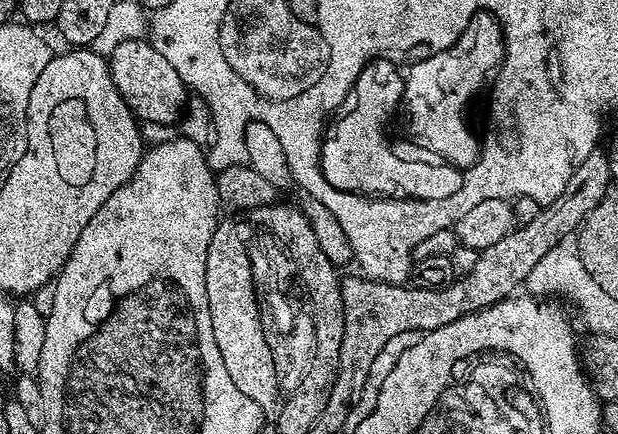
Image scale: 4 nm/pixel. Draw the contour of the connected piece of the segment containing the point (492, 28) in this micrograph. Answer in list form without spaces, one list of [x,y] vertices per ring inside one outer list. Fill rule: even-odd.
[[[477,16],[469,18],[469,22],[455,32],[453,44],[447,44],[445,52],[413,52],[413,62],[405,64],[399,70],[391,71],[392,81],[399,87],[399,104],[401,108],[395,108],[391,114],[387,114],[381,138],[397,160],[405,162],[417,162],[429,160],[441,166],[463,166],[465,176],[465,164],[469,164],[469,175],[473,175],[473,158],[475,158],[475,142],[469,138],[467,132],[463,132],[461,124],[461,106],[465,98],[471,94],[475,84],[479,84],[487,74],[493,72],[493,66],[507,56],[505,40],[501,34],[501,24],[497,24],[491,16]]]

